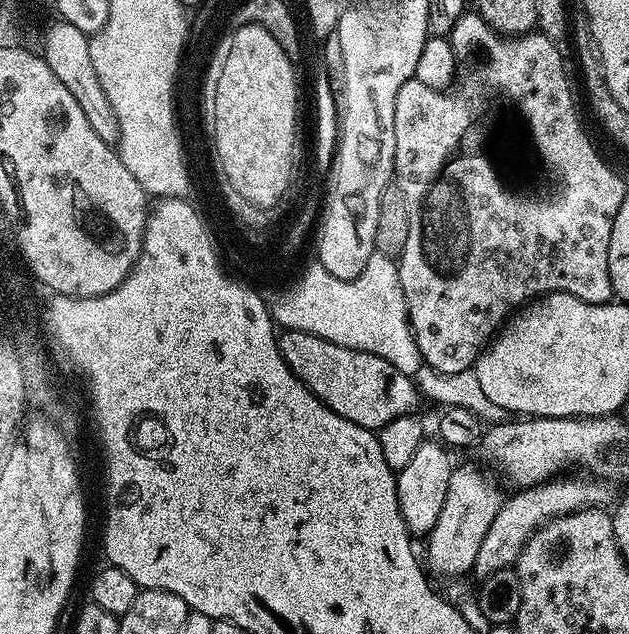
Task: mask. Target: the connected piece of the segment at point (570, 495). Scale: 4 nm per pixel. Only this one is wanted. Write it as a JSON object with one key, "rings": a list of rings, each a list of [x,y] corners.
{"rings":[[[559,474],[542,484],[518,488],[515,496],[507,495],[500,510],[496,510],[496,518],[492,518],[492,526],[488,526],[488,534],[484,534],[484,542],[480,542],[480,550],[476,553],[473,575],[476,574],[475,577],[481,581],[488,578],[488,574],[496,574],[496,570],[517,565],[522,547],[526,545],[528,538],[532,538],[537,528],[550,520],[578,512],[582,508],[597,508],[606,506],[606,503],[609,505],[610,488],[611,485],[607,481],[591,478],[586,474]]]}

